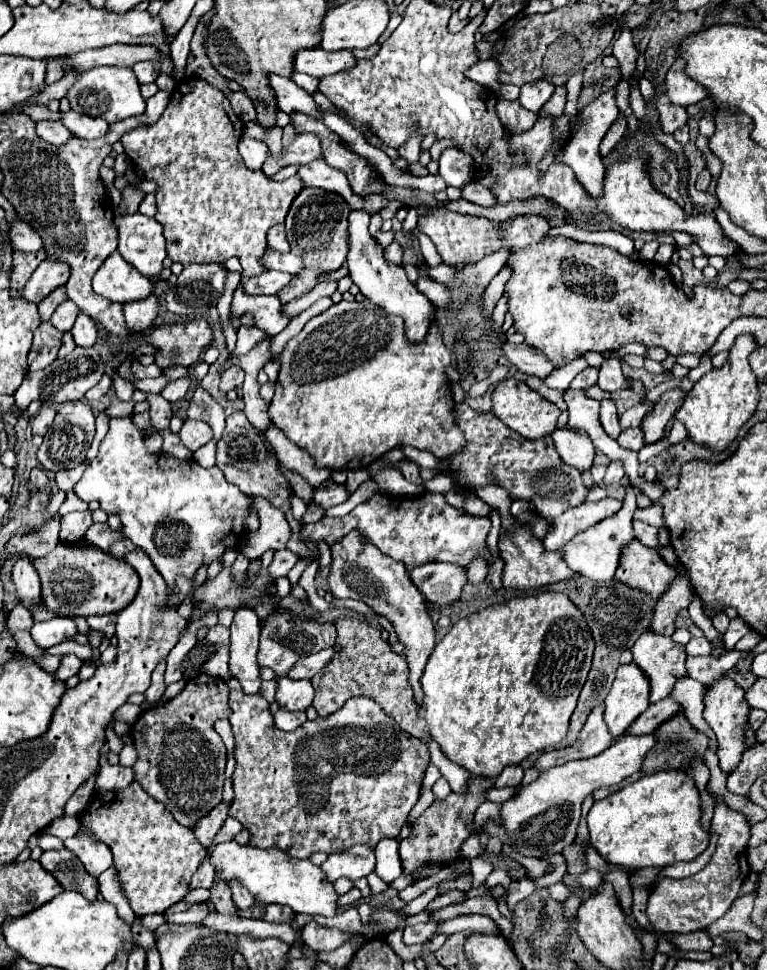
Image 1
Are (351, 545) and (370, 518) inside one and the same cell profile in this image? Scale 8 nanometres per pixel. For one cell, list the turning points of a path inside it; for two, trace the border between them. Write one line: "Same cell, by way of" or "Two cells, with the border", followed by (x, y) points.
Two cells, with the border (330, 546), (333, 546), (339, 539), (344, 538), (351, 531), (359, 530), (362, 533), (362, 538), (366, 539), (366, 542), (373, 543), (381, 551)

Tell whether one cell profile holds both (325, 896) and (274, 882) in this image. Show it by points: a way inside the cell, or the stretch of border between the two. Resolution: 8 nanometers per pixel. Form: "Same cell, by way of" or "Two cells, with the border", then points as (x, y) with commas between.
Same cell, by way of (280, 883)

